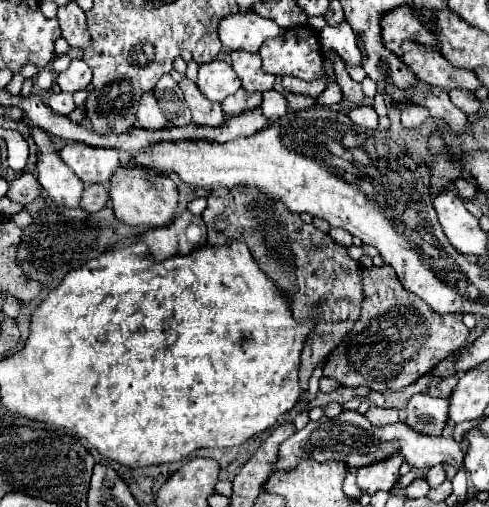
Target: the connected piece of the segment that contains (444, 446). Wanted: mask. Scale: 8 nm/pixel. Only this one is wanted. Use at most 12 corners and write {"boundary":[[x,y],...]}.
{"boundary":[[358,411],[324,415],[280,443],[274,471],[302,459],[350,469],[402,451],[416,469],[460,469],[454,437],[402,421],[374,427]]}

